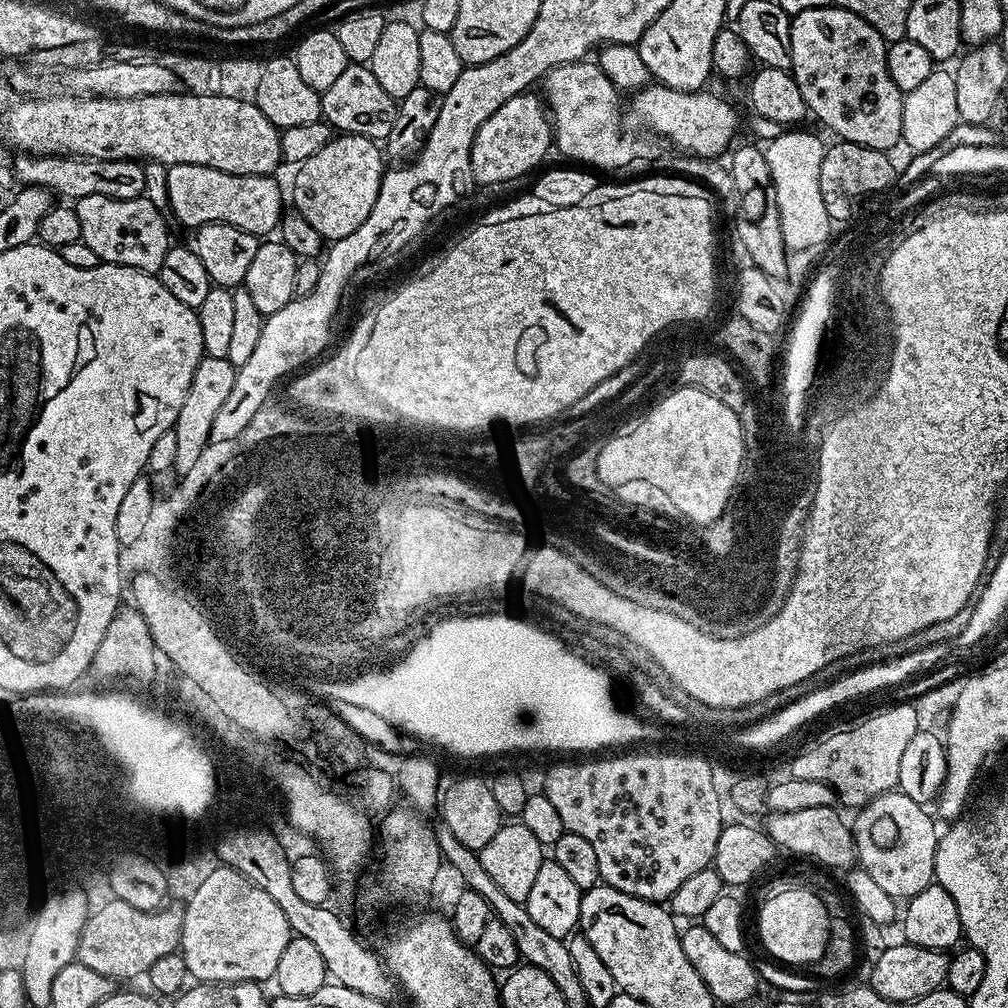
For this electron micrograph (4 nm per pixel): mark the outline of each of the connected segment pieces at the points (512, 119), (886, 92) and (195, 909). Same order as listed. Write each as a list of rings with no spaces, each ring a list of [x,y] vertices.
[[[533,94],[510,99],[479,127],[471,144],[471,174],[479,187],[510,182],[534,169],[551,151],[554,130],[543,101]]]
[[[839,6],[802,10],[802,14],[792,17],[790,54],[790,73],[802,92],[806,108],[836,135],[833,137],[849,144],[881,150],[892,150],[896,143],[901,143],[905,93],[900,92],[898,86],[894,86],[894,78],[890,78],[886,42],[870,22]]]
[[[220,866],[214,870],[214,874],[206,879],[206,882],[199,886],[194,896],[189,898],[183,905],[184,921],[182,922],[182,938],[180,939],[180,947],[178,949],[183,956],[186,966],[188,967],[188,975],[193,981],[203,982],[206,984],[251,984],[253,982],[271,981],[278,970],[278,962],[282,959],[282,950],[286,950],[289,940],[292,939],[294,933],[288,927],[286,922],[286,914],[282,914],[282,910],[278,910],[278,906],[274,902],[274,898],[270,898],[270,894],[266,894],[266,890],[262,890],[258,886],[254,886],[242,874],[238,874],[235,868]]]

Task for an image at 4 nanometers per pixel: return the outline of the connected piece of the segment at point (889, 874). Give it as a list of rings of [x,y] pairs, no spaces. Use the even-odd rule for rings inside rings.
[[[893,790],[884,792],[864,805],[855,813],[856,821],[851,821],[850,827],[856,842],[859,867],[864,868],[866,874],[870,874],[870,878],[874,878],[874,882],[878,882],[878,886],[882,886],[882,890],[886,890],[886,894],[893,898],[917,896],[926,885],[933,883],[938,831],[936,832],[931,818],[924,811],[925,805],[912,801],[902,791]]]

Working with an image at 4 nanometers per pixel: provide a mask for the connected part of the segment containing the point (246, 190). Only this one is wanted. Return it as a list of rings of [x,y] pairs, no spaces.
[[[173,164],[168,168],[166,178],[168,208],[176,215],[177,222],[185,224],[189,230],[201,228],[204,224],[222,222],[238,226],[238,230],[246,230],[257,238],[264,238],[279,229],[280,217],[286,208],[285,189],[284,192],[280,189],[276,179],[275,175],[247,176],[214,170],[210,166]]]

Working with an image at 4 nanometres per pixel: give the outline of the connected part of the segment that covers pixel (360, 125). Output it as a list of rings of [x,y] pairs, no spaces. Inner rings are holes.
[[[349,62],[342,74],[320,92],[320,114],[340,134],[361,136],[377,142],[389,139],[394,130],[398,101],[378,83],[368,64]]]

